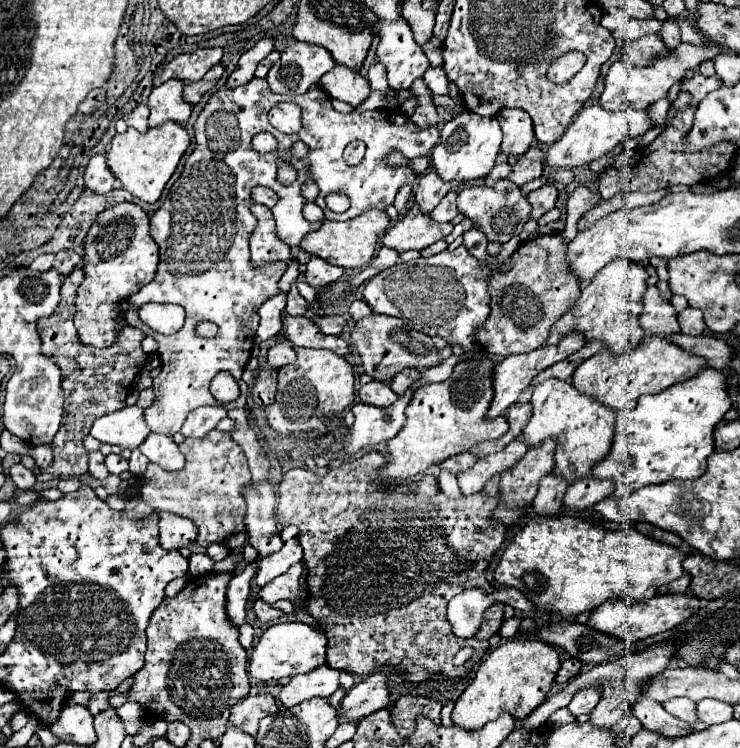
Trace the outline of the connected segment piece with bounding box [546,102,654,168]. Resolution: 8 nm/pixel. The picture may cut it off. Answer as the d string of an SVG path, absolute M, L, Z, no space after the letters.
M598 102L586 104L574 118L574 122L566 128L564 136L556 140L548 154L546 154L546 164L550 168L574 168L574 166L584 166L590 164L592 160L608 154L618 142L634 136L642 136L654 126L654 122L648 116L648 110L606 110Z

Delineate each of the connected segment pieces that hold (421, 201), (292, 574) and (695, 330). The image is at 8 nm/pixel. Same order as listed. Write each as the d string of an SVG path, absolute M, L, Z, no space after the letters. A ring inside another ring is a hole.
M428 170L426 174L422 174L420 182L418 182L418 188L416 188L416 202L420 206L422 212L430 214L438 202L442 200L442 196L450 190L456 190L460 188L462 184L460 182L444 182L436 170Z
M300 562L292 564L290 570L278 578L274 578L272 582L268 582L266 586L260 588L260 598L268 604L274 604L278 600L290 600L292 604L300 604L300 576L302 576L304 566Z
M686 308L678 314L678 324L680 324L680 332L690 334L690 336L698 336L706 330L702 312L698 308Z

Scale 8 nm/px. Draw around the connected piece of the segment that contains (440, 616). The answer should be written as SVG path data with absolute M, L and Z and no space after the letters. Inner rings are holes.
M376 450L366 452L360 458L330 460L328 472L324 476L318 476L308 468L292 468L280 482L280 504L276 510L276 520L284 524L296 524L300 528L298 542L304 548L310 588L306 608L324 628L328 638L326 662L336 670L346 670L360 676L368 676L390 664L406 672L406 680L410 682L422 682L432 672L442 672L446 676L466 676L488 650L488 638L500 630L504 604L492 604L484 612L480 630L468 640L454 636L446 618L446 608L450 598L464 590L480 586L484 592L494 592L484 572L492 562L492 556L502 546L508 530L504 524L492 518L500 498L488 496L484 490L472 496L448 498L440 490L434 476L424 476L420 482L388 488L380 482L368 480L370 476L378 480L382 464L386 464L386 460ZM466 646L470 646L474 654L466 664L456 666L454 656Z

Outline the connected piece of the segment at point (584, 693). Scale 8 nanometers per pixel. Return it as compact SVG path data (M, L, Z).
M584 688L584 690L580 690L580 692L574 694L572 702L568 704L568 710L574 716L590 714L592 708L598 704L598 700L600 700L600 690L598 688Z

